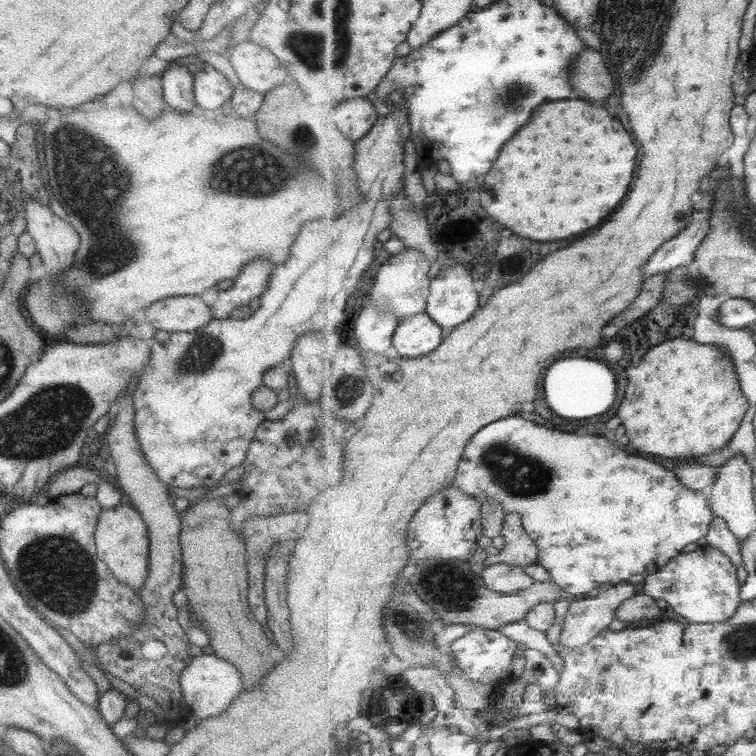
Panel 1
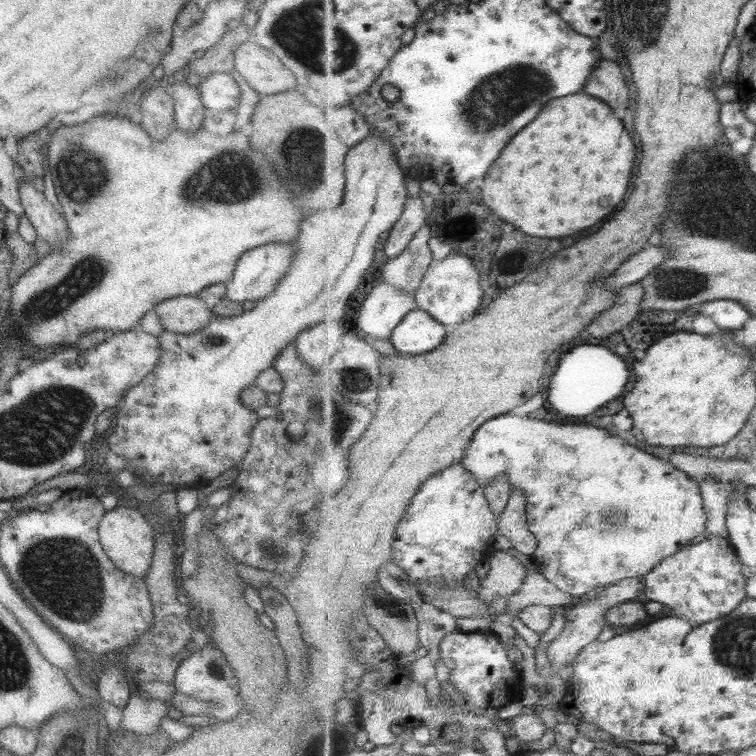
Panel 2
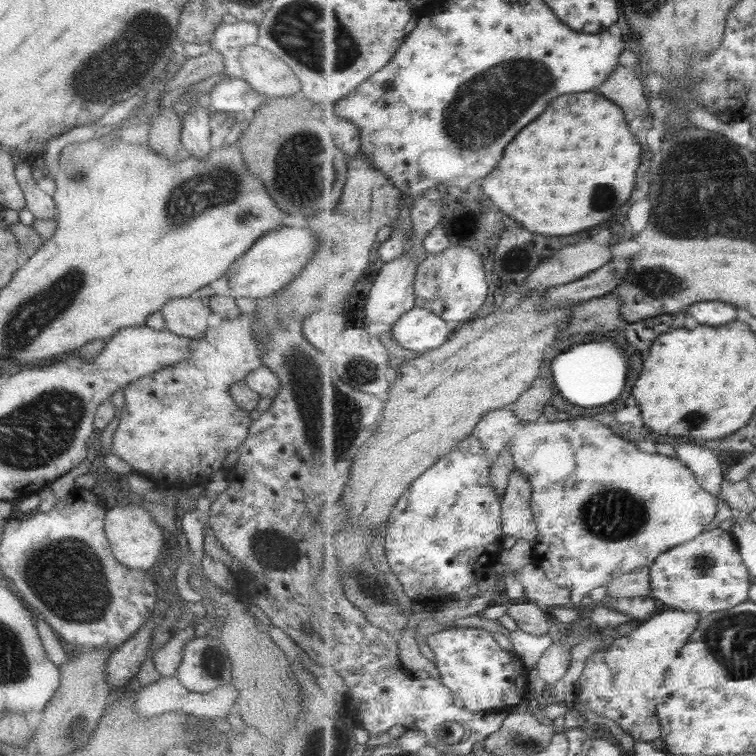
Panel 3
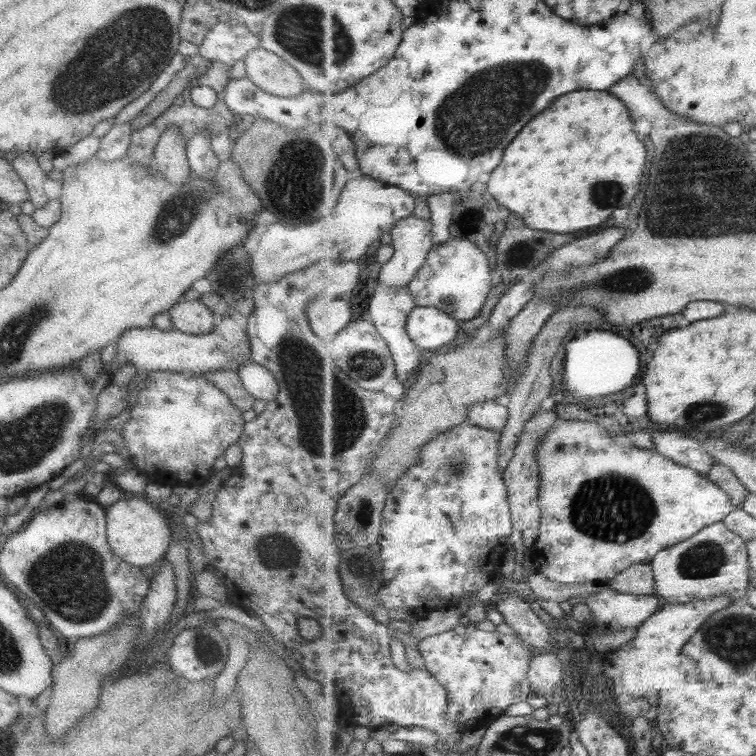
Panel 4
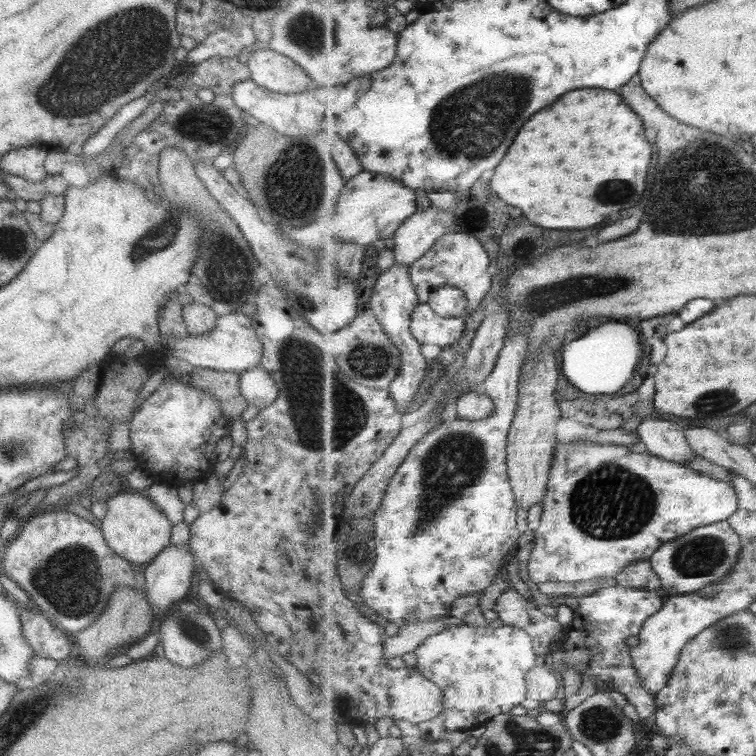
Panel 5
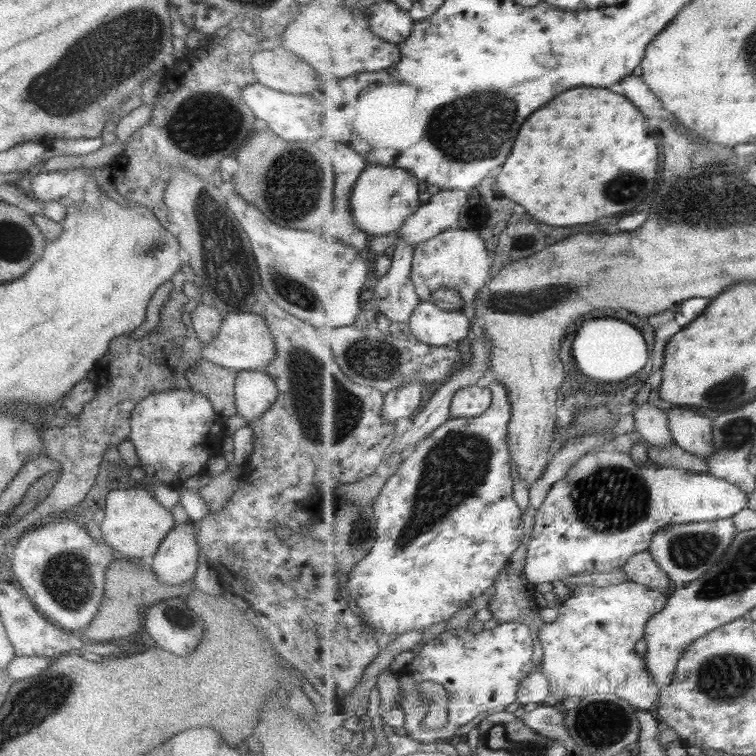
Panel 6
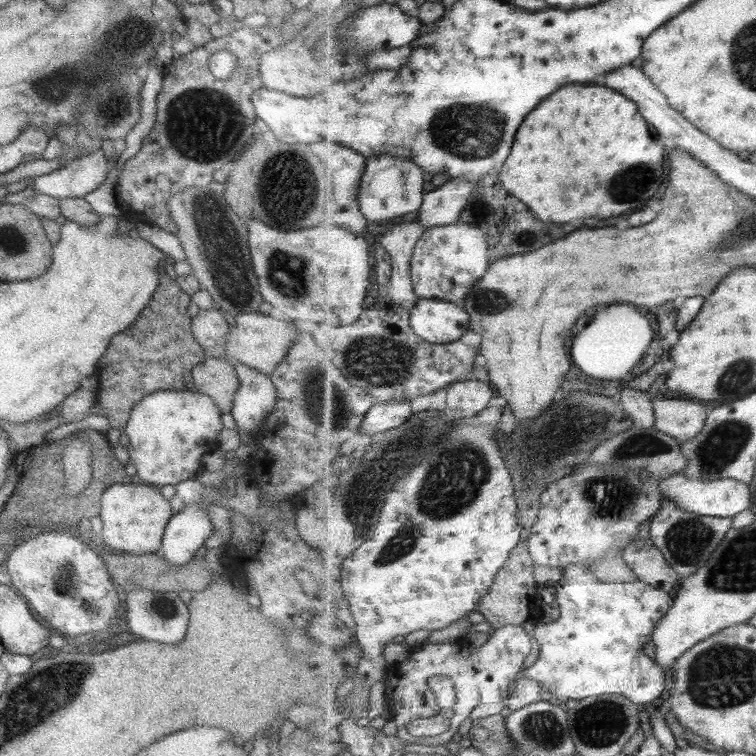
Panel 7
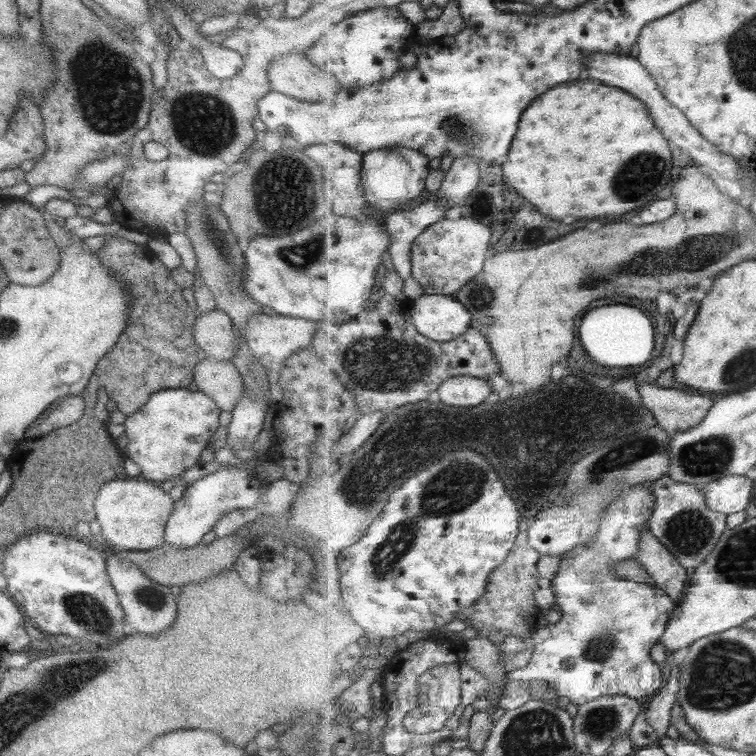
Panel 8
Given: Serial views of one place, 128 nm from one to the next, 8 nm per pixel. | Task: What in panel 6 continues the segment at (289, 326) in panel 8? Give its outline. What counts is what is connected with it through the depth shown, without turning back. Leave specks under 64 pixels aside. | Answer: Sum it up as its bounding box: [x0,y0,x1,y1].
[201,312,275,371]

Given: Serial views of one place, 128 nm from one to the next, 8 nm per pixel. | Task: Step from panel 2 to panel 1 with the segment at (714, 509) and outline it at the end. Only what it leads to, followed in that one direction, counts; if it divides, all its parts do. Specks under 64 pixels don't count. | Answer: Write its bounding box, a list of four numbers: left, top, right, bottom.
[704,515,743,566]

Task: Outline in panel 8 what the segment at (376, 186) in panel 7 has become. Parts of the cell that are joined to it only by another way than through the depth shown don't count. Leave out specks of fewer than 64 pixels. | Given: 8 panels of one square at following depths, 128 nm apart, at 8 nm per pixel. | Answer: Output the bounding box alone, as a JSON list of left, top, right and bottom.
[362,146,429,211]

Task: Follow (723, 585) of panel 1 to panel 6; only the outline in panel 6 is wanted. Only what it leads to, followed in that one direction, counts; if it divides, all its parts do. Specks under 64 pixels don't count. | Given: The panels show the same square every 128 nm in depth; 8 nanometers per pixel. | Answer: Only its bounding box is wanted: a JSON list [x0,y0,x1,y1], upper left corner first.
[646,519,738,589]

